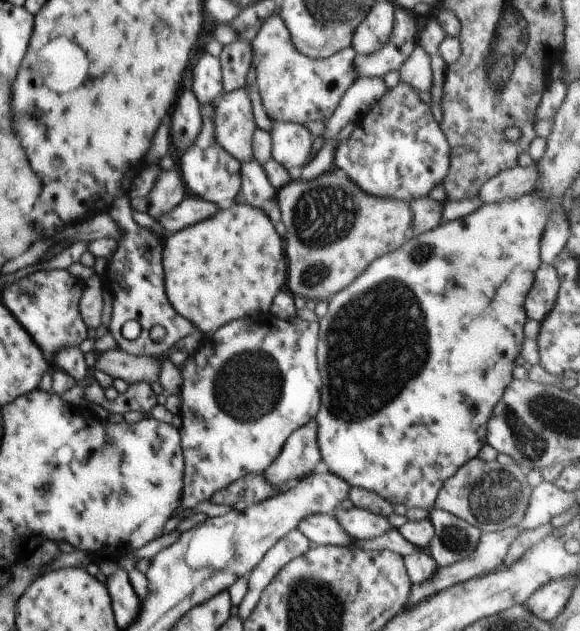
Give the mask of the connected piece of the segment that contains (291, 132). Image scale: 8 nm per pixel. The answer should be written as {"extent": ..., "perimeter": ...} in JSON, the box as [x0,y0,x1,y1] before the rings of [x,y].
{"extent":[272,122,314,172],"perimeter":[[[274,122],[272,131],[272,159],[289,172],[299,172],[310,159],[314,136],[304,124]]]}

